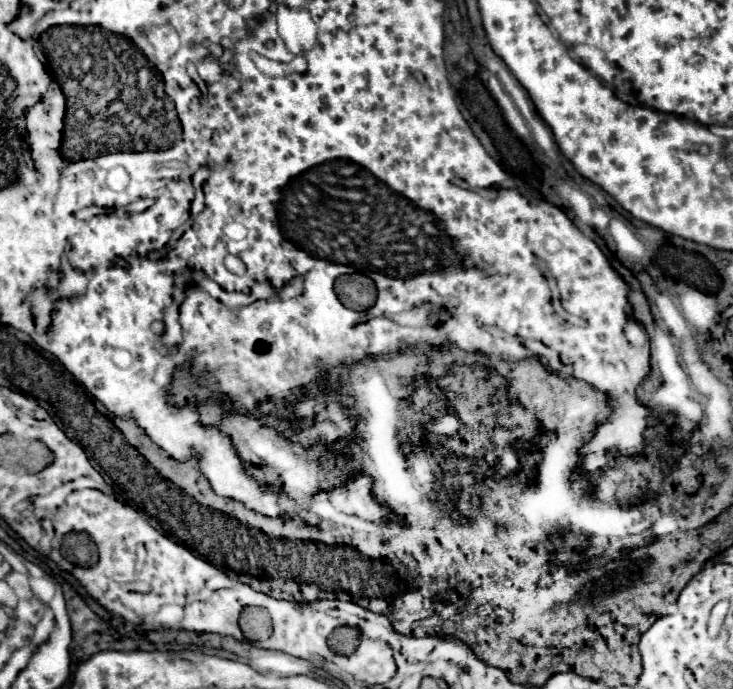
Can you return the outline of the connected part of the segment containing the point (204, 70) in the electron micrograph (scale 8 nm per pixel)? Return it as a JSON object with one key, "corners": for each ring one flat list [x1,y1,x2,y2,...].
{"corners":[[207,58,202,59,197,67,201,67,201,70,198,70,201,78,219,78,219,73,224,72,217,60,210,61]]}

